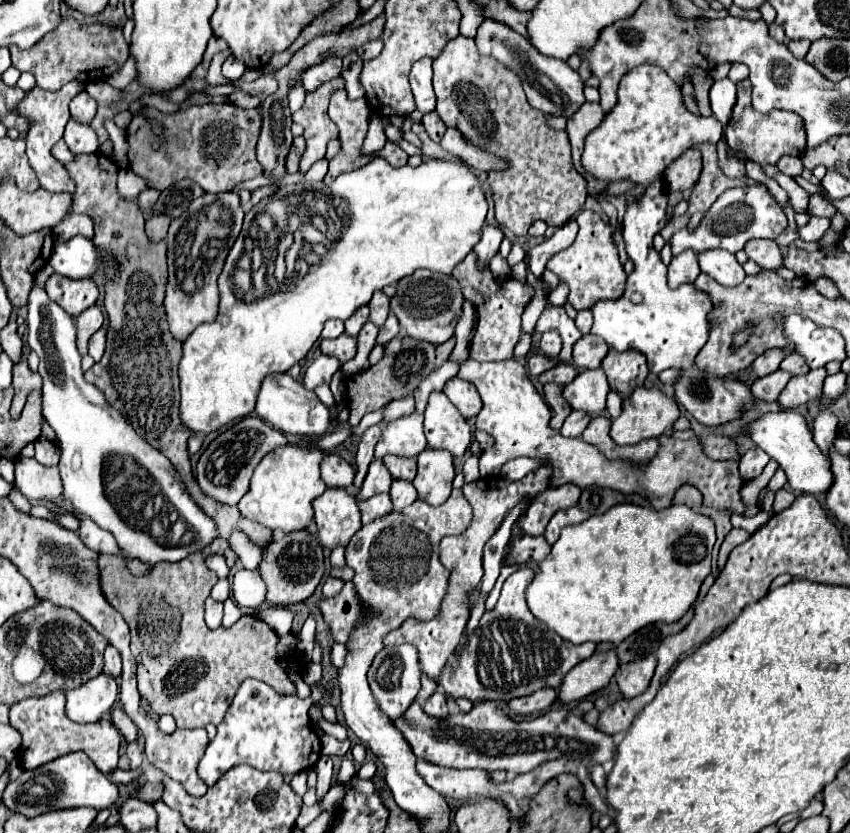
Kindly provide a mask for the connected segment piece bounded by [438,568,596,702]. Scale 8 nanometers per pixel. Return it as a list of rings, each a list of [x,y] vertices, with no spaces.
[[[518,568],[512,576],[508,576],[494,610],[484,612],[478,628],[466,638],[464,648],[458,652],[458,664],[446,664],[438,678],[438,684],[448,696],[468,698],[472,702],[508,702],[512,698],[532,694],[540,688],[558,688],[564,676],[576,664],[594,654],[594,642],[576,646],[560,638],[554,630],[546,628],[546,624],[532,616],[524,598],[530,578],[534,578],[532,568]]]

